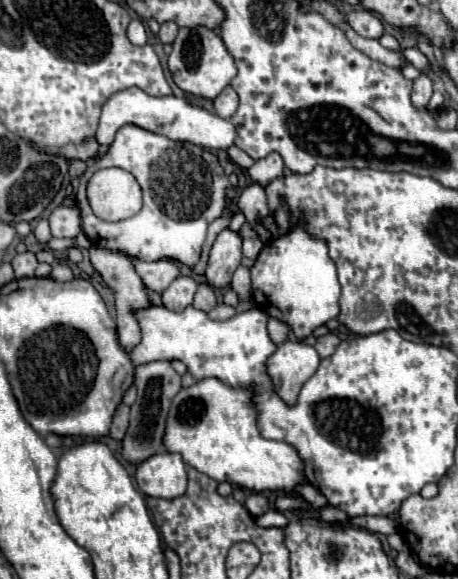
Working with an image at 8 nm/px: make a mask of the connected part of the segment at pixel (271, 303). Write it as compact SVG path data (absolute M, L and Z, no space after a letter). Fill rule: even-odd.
M304 217L284 235L270 239L260 251L256 263L250 267L252 295L264 313L286 323L298 339L306 339L312 331L340 313L340 283L336 265L328 255L326 241L310 237L304 229Z

